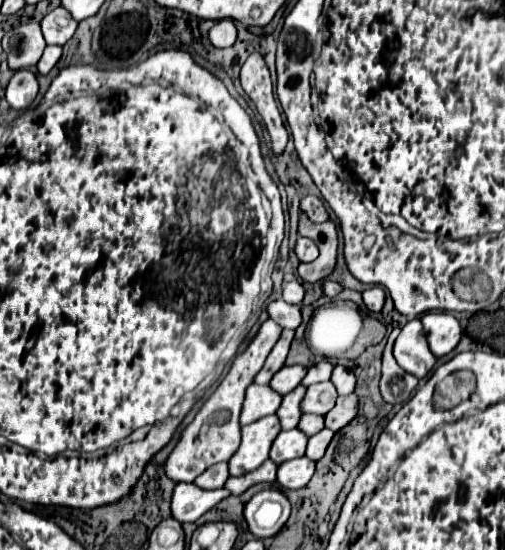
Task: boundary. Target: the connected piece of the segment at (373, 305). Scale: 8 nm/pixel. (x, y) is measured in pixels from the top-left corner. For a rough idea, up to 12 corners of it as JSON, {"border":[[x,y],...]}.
{"border":[[383,287],[363,291],[369,311],[379,313],[385,303]]}

